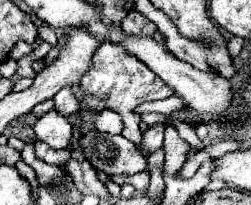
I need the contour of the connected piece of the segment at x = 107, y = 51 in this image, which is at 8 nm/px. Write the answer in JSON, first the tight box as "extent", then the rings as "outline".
{"extent":[80,45,174,145],"outline":[[[100,45],[98,51],[92,57],[92,65],[90,69],[84,73],[80,87],[86,89],[86,95],[98,97],[104,101],[106,107],[114,109],[116,113],[122,115],[124,119],[124,131],[122,135],[126,139],[132,139],[136,145],[142,139],[142,133],[138,129],[140,123],[140,115],[134,111],[140,103],[146,101],[156,101],[156,99],[164,99],[170,97],[174,91],[164,85],[164,81],[160,81],[160,77],[156,77],[156,73],[152,73],[144,63],[140,63],[138,57],[132,57],[126,49],[120,49],[120,45]]]}

